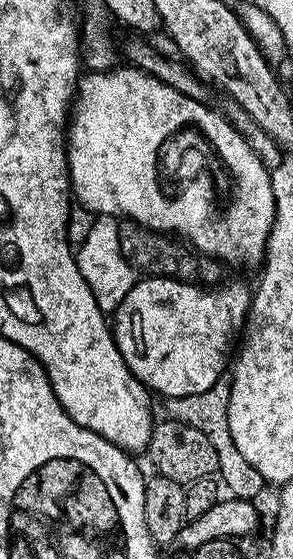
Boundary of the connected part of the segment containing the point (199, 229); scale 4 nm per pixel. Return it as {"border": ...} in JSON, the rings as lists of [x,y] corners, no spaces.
{"border":[[[115,67],[108,72],[89,72],[81,76],[78,96],[70,110],[66,134],[68,151],[68,178],[72,180],[72,191],[92,215],[107,215],[117,219],[137,221],[148,229],[175,235],[183,239],[197,254],[217,257],[228,265],[256,265],[264,260],[268,236],[276,221],[276,199],[272,190],[272,175],[263,166],[258,155],[252,163],[258,165],[256,183],[260,187],[260,219],[254,233],[244,245],[230,245],[212,233],[206,223],[212,211],[218,211],[218,185],[214,183],[216,167],[226,159],[226,145],[222,133],[226,131],[227,117],[223,112],[207,109],[203,100],[187,97],[174,87],[162,83],[143,69]]]}

